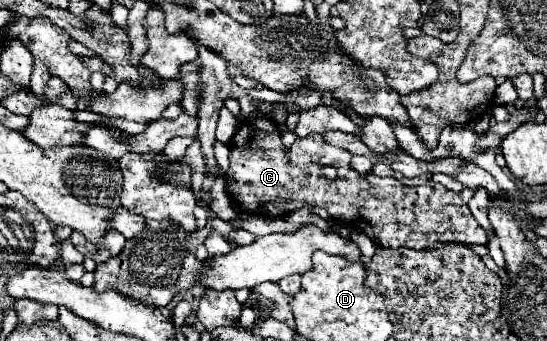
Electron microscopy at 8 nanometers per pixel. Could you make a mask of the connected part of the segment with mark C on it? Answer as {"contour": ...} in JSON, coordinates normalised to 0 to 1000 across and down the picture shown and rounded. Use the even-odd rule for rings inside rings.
{"contour":[[[479,334],[475,352],[464,358],[453,422],[461,434],[420,434],[420,493],[413,504],[413,557],[439,628],[505,645],[556,604],[589,604],[611,651],[665,680],[695,727],[742,721],[771,733],[797,710],[890,716],[888,680],[874,663],[856,598],[845,592],[837,563],[801,534],[739,545],[720,519],[658,510],[640,481],[644,452],[629,434],[596,422],[585,393],[541,405],[530,434],[519,434],[505,358]],[[592,481],[618,493],[618,522],[611,534],[581,516],[581,493]]]}

